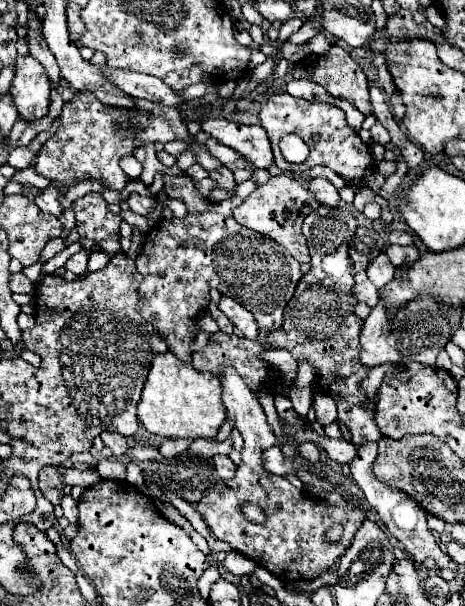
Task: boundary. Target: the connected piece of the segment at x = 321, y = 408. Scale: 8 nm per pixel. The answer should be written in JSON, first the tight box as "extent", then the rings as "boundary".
{"extent":[313,393,337,426],"boundary":[[[315,393],[313,407],[316,412],[316,421],[326,426],[337,421],[336,402],[326,394]]]}

